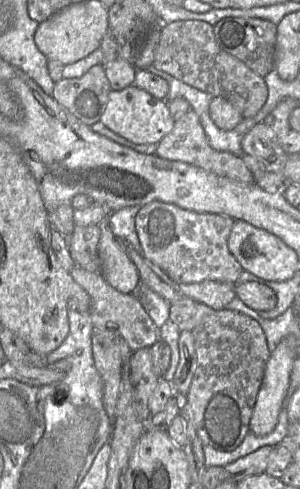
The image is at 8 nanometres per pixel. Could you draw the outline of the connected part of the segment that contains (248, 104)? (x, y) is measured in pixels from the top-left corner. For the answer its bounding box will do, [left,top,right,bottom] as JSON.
[152,20,268,119]

